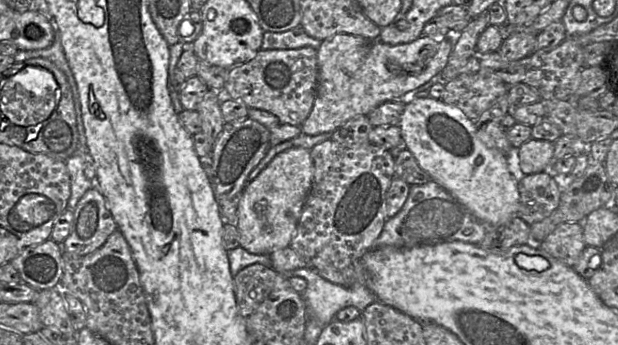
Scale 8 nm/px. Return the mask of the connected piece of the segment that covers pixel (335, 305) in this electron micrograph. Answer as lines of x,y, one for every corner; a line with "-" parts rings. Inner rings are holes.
309,268
295,269
292,275
307,282
302,294
306,305
306,323
308,314
322,325
328,325
336,320
337,312
345,307
353,306
363,311
368,305
379,302
364,283
334,284

